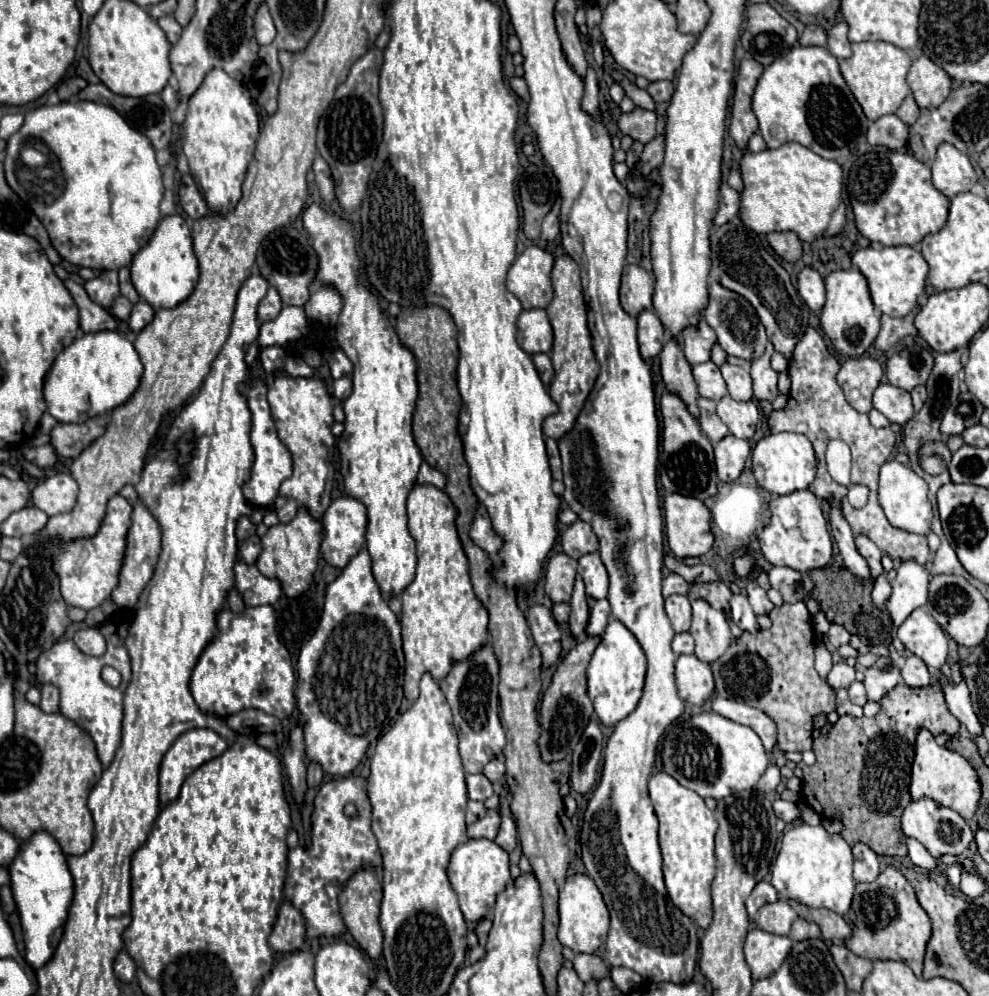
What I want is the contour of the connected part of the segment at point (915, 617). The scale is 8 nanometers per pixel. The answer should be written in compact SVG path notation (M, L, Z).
M917 608L899 626L897 638L931 668L941 668L947 660L947 636L923 608Z

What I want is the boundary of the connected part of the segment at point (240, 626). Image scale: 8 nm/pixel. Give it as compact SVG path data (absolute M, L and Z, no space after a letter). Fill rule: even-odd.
M273 606L245 608L241 614L235 614L229 608L219 610L217 612L217 636L201 652L201 656L193 668L189 688L191 688L191 694L197 702L197 706L205 714L227 718L227 716L237 714L247 708L259 708L271 716L277 716L279 720L289 718L295 710L295 694L293 694L295 672L291 666L289 650L277 638Z

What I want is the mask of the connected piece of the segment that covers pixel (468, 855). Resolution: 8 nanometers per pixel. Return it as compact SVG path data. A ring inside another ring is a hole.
M485 838L467 840L465 844L461 844L453 850L447 874L449 874L449 882L455 890L455 894L459 896L459 906L461 906L461 912L463 912L465 920L479 922L483 916L489 914L489 910L495 904L497 894L503 892L507 882L511 880L511 876L509 876L509 856L493 840L485 840Z

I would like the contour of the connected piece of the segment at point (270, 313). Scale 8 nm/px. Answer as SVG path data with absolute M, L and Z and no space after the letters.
M269 286L265 298L259 302L259 308L257 308L259 322L263 324L263 322L269 322L269 320L277 318L279 312L281 312L281 308L283 308L283 304L281 304L281 298L277 296L277 290L273 286Z

